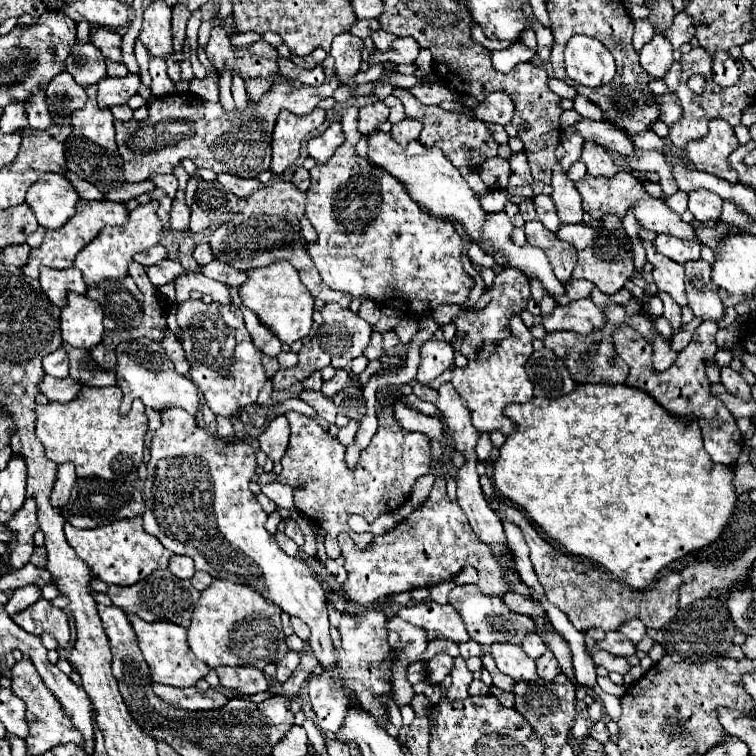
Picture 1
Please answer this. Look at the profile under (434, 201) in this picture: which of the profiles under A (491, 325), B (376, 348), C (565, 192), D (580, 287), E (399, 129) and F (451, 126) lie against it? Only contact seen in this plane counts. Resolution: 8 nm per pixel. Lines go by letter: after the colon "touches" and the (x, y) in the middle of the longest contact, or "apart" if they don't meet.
A: touches (521, 272)
B: apart
C: apart
D: touches (563, 293)
E: touches (399, 142)
F: touches (441, 150)

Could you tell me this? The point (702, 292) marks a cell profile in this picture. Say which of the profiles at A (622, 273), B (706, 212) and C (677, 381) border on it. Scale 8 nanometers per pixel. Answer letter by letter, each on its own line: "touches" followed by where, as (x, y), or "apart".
A: apart
B: apart
C: touches (711, 320)

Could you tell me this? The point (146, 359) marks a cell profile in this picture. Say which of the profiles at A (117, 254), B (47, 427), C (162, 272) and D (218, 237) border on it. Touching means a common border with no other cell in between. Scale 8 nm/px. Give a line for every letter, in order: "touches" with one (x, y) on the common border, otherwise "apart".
A: apart
B: touches (130, 404)
C: apart
D: apart

